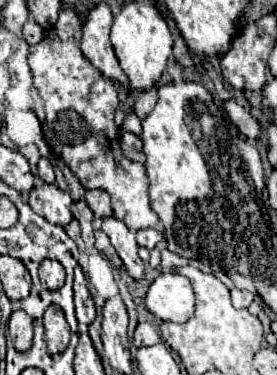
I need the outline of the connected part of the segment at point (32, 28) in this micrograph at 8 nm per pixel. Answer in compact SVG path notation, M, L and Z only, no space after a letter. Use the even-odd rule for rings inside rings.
M28 19L26 21L26 25L24 25L24 41L28 43L28 45L36 45L36 43L40 43L42 41L42 27L34 21L34 19Z

